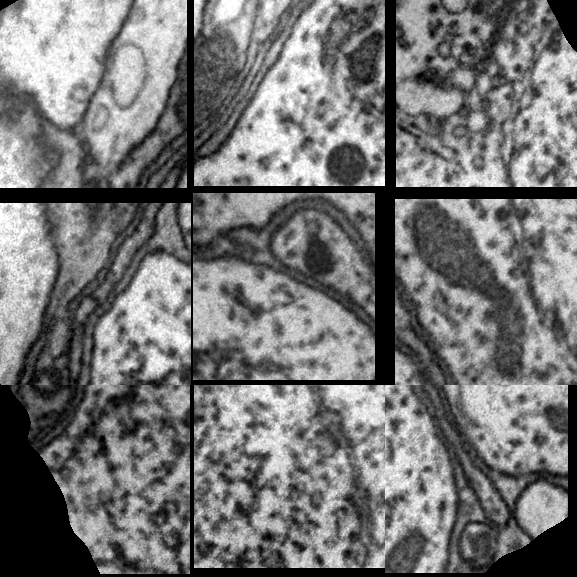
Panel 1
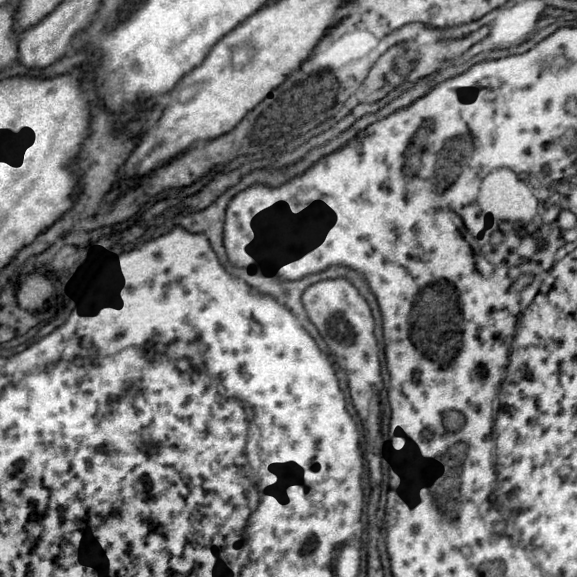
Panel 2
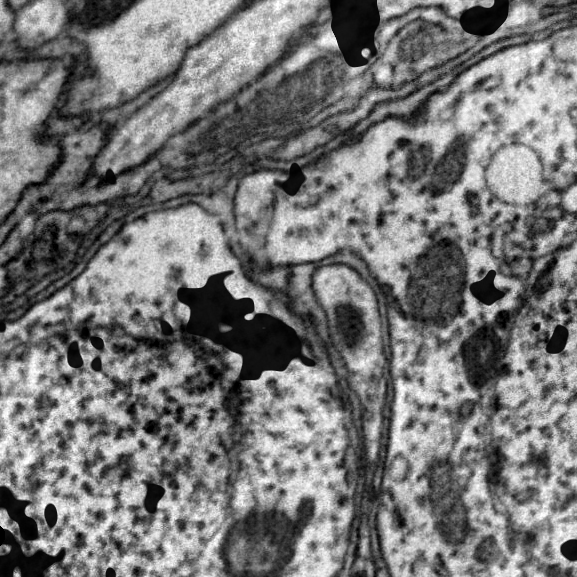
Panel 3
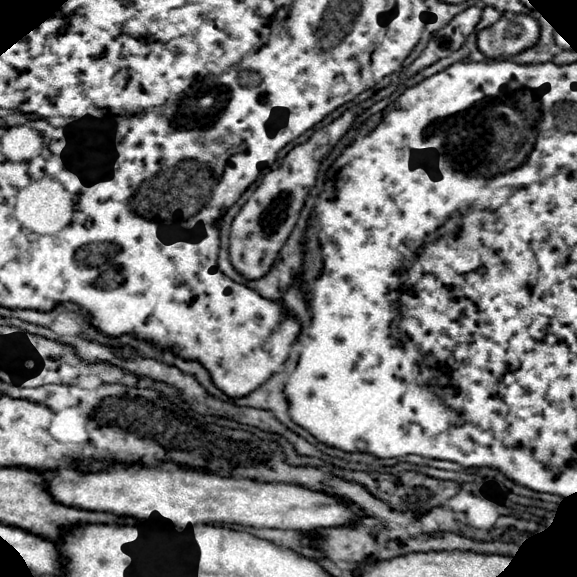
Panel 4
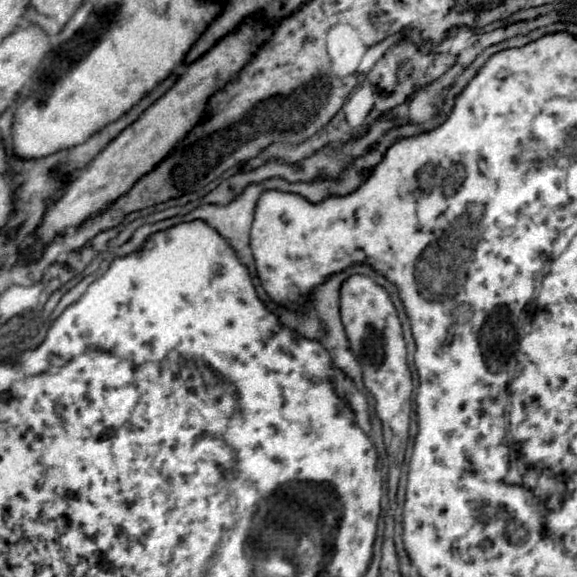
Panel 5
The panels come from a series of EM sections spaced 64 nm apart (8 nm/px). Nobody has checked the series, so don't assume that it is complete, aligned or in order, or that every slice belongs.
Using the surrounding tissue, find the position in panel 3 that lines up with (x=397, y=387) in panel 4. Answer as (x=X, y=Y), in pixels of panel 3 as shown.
(x=143, y=307)

